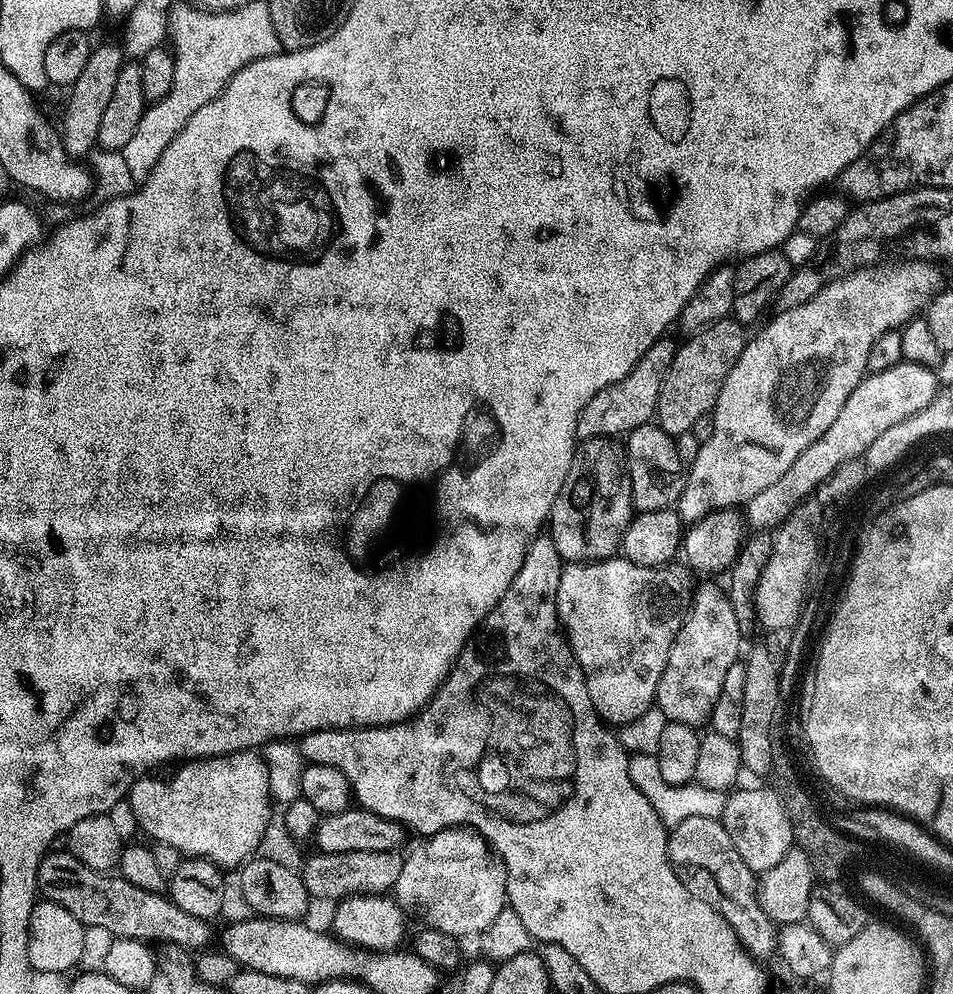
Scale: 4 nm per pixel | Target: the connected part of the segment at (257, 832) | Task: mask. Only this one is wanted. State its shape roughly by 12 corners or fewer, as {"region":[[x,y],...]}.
{"region":[[263,755],[190,760],[126,797],[141,833],[235,869],[274,801]]}

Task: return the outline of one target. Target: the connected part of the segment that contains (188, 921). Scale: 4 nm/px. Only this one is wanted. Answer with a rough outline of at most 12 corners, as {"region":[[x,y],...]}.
{"region":[[49,851],[39,895],[115,938],[211,945],[167,895]]}

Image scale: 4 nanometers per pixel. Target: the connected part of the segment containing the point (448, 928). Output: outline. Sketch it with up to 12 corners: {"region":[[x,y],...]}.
{"region":[[473,828],[405,855],[405,915],[478,936],[507,905],[505,864]]}

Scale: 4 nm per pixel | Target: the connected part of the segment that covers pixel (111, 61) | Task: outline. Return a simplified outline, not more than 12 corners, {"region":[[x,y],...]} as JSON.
{"region":[[119,43],[93,47],[67,93],[60,139],[73,158],[97,147],[102,113],[126,63]]}

